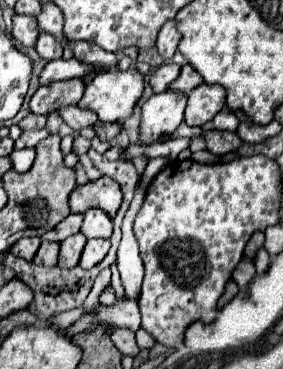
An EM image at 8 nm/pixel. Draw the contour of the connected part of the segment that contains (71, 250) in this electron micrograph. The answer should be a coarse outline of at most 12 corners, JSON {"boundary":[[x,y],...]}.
{"boundary":[[81,232],[61,242],[61,268],[79,264],[87,238]]}

